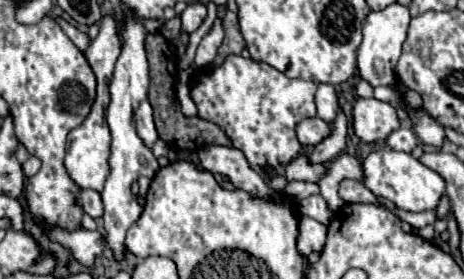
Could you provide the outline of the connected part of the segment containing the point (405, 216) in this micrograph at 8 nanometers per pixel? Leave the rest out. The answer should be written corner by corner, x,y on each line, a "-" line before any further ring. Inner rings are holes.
379,198
393,214
397,214
401,220
405,220
405,222
409,222
415,230
419,230
419,228
423,228
423,226
427,226
427,224
433,224
437,218
435,218
435,212
433,210
427,210
427,212
419,212
419,214
411,214
411,212
403,212
403,210
397,210
391,202
387,202
387,200
383,200
383,198

